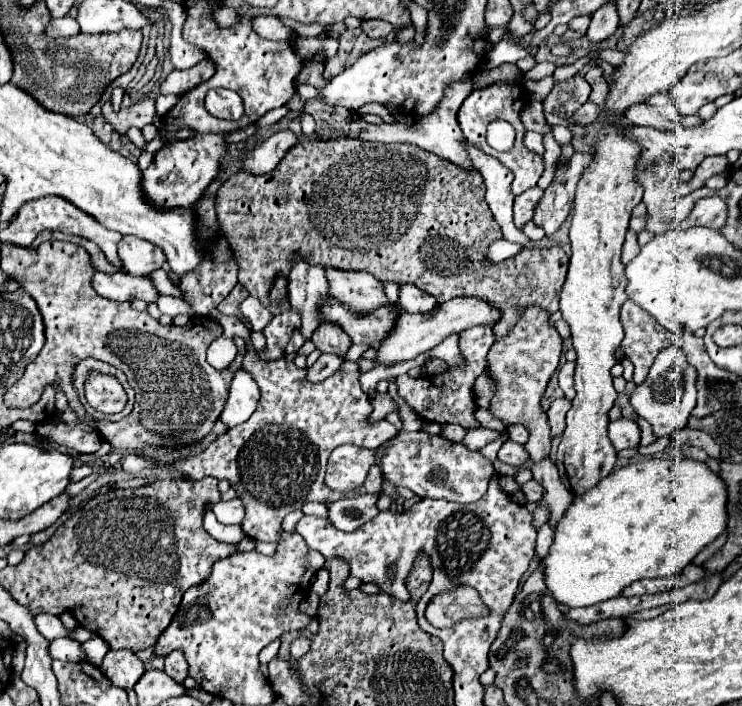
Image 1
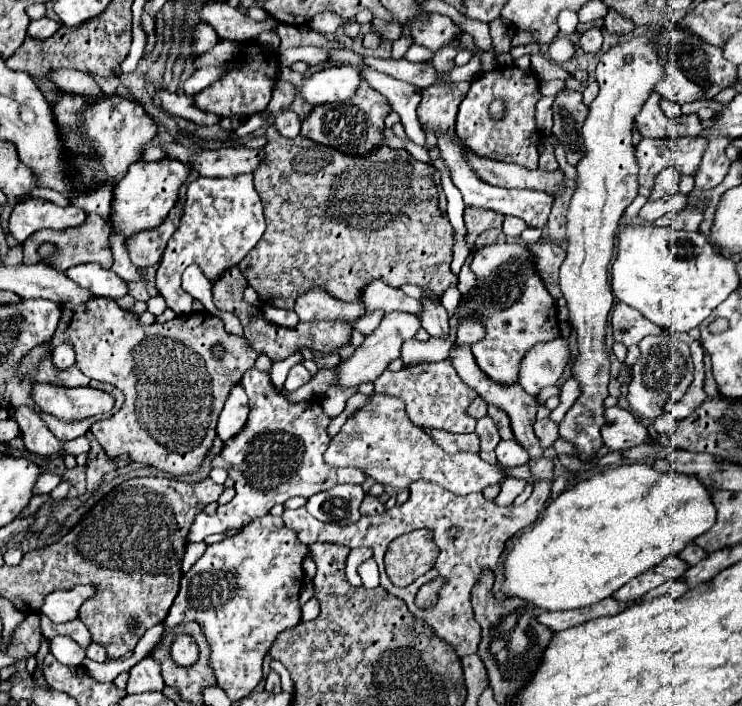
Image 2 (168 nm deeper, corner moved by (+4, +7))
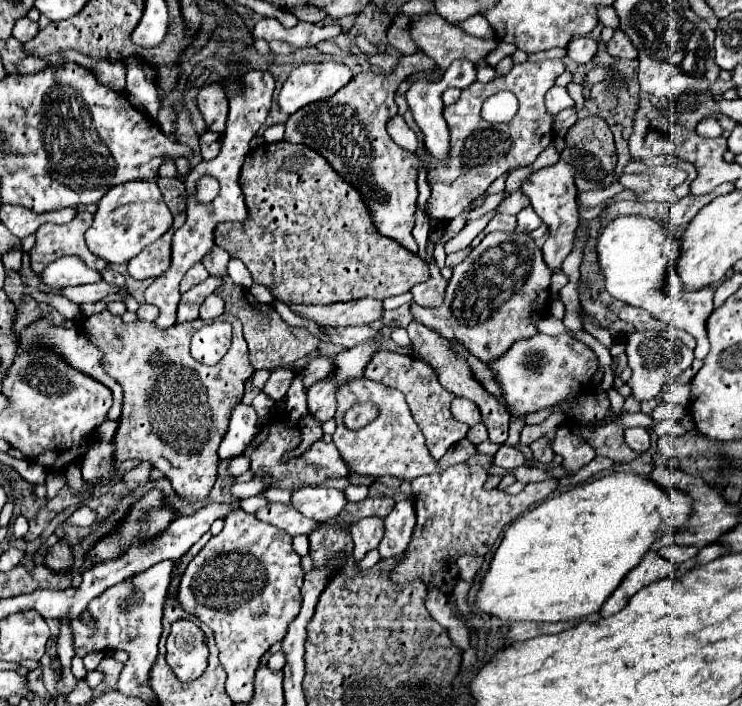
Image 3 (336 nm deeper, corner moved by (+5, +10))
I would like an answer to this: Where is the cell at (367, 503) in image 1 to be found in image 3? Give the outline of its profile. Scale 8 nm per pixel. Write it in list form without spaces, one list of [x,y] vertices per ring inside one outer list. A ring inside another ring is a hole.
[[[317,486],[317,488],[297,488],[297,492],[291,494],[291,502],[297,512],[303,516],[309,516],[311,520],[327,522],[329,518],[335,518],[347,504],[345,496],[337,488]]]

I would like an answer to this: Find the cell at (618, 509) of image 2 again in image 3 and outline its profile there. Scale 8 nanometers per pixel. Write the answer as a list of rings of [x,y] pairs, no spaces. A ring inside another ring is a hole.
[[[617,472],[567,492],[559,492],[537,504],[531,512],[517,518],[489,564],[481,580],[475,606],[499,620],[533,620],[533,622],[567,622],[583,620],[601,610],[607,596],[615,592],[625,574],[635,568],[653,540],[663,536],[669,526],[683,526],[691,514],[691,498],[685,492],[671,492],[637,474]]]

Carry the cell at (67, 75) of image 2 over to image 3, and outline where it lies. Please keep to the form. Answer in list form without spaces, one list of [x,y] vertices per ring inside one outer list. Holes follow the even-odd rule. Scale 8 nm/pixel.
[[[29,55],[22,59],[17,65],[20,74],[34,74],[48,66],[47,61],[39,57]]]

